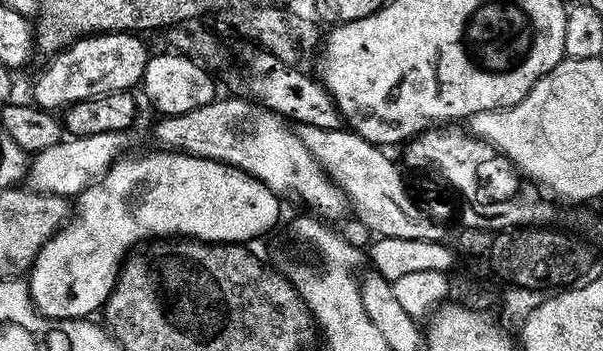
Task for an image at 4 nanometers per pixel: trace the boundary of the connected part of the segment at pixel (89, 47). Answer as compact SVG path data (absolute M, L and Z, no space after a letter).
M105 34L90 35L76 39L70 47L60 51L49 68L38 78L34 88L34 103L43 110L59 112L59 109L68 109L80 102L98 101L100 98L108 97L110 94L126 93L136 89L143 80L151 52L148 51L144 42L138 35Z

